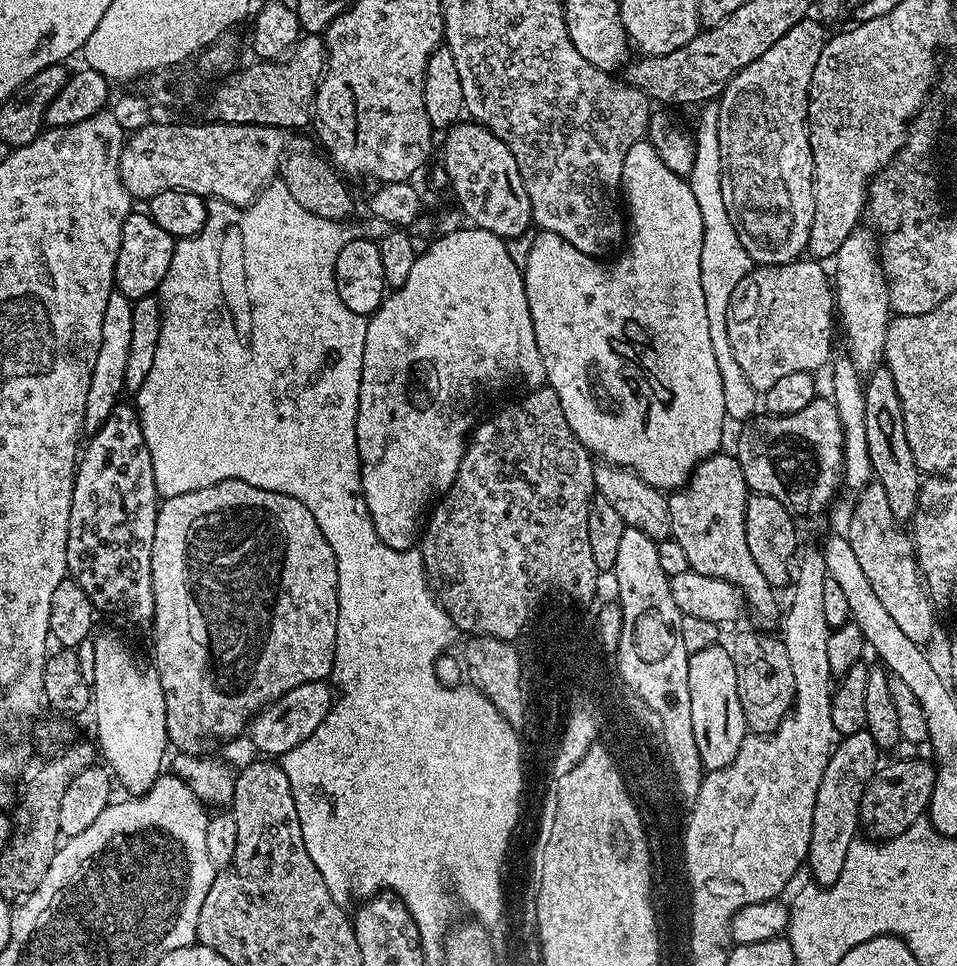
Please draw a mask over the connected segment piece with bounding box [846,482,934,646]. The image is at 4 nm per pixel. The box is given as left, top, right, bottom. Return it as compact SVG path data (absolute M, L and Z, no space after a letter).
M867 484L855 500L846 535L862 571L866 573L866 579L870 581L868 588L878 594L883 608L891 614L910 642L927 645L927 640L932 636L934 605L926 591L920 567L916 565L915 543L907 531L900 529L903 528L901 521L890 514L886 490L882 490L880 484Z

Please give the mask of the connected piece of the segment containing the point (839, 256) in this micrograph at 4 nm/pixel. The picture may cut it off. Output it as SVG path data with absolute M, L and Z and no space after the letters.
M864 226L838 246L834 257L834 308L838 313L838 328L844 331L844 344L847 356L862 374L881 367L886 346L886 330L890 319L888 306L888 286L884 278L882 260L878 255L878 240Z

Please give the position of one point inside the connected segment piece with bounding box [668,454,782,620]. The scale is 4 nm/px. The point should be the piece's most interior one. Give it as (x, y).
(707, 514)

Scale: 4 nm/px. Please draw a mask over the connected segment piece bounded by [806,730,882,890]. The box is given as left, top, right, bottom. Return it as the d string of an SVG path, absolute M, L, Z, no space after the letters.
M865 730L843 737L833 747L832 757L826 762L822 782L818 782L818 798L814 798L814 822L806 861L807 871L812 871L811 879L821 889L826 890L831 884L836 884L838 874L842 874L846 850L851 849L850 842L858 836L862 794L878 771L876 759L879 756L882 756L881 749L876 747L874 738Z

